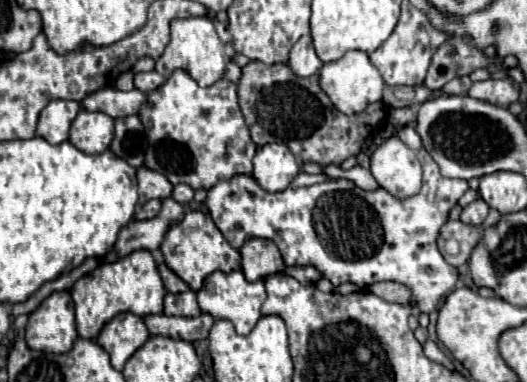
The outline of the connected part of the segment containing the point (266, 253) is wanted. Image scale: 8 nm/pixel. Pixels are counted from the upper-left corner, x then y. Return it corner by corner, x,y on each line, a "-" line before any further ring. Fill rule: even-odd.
250,238
238,248
238,252
240,252
242,274
250,282
282,272
286,268
278,254
278,248
270,240

